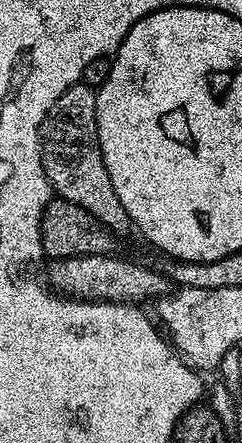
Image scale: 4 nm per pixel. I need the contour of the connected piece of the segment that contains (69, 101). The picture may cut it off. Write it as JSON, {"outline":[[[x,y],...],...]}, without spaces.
{"outline":[[[77,83],[65,90],[65,94],[61,94],[47,111],[42,126],[43,165],[56,197],[89,210],[97,222],[116,234],[122,234],[126,228],[132,227],[132,223],[125,214],[125,206],[121,206],[121,198],[117,198],[117,190],[113,190],[113,182],[109,182],[109,170],[105,170],[97,130],[95,94],[96,89],[88,84]]]}

